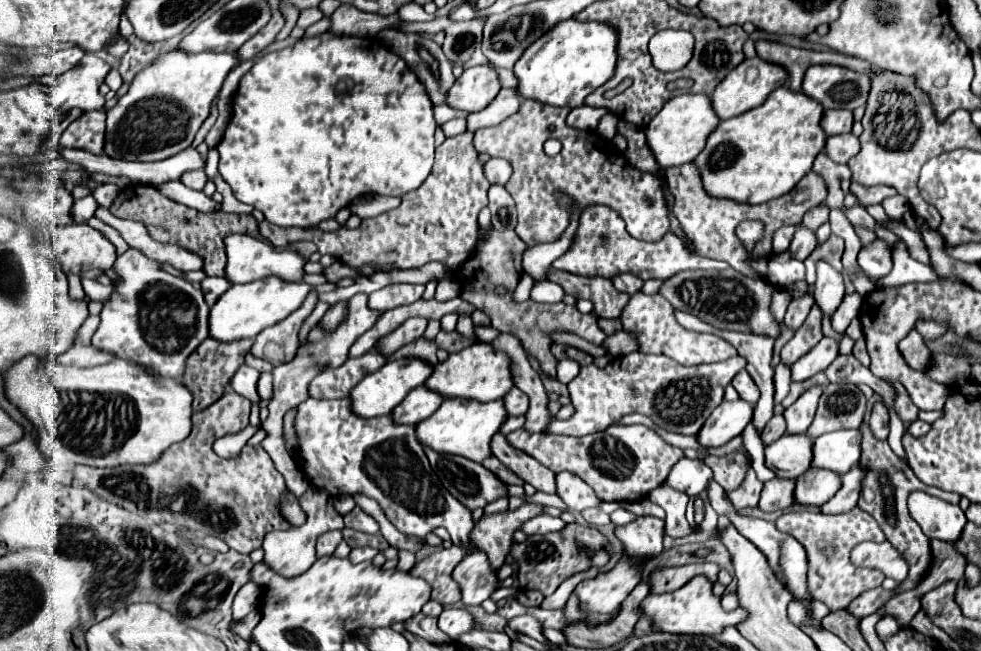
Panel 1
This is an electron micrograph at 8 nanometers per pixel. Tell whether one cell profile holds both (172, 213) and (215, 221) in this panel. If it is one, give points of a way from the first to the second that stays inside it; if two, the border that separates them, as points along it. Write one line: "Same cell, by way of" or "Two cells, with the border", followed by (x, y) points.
Same cell, by way of (194, 229)

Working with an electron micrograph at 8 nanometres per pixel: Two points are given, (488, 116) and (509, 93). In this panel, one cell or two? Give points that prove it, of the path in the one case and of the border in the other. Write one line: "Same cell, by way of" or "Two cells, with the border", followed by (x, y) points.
Same cell, by way of (499, 102)

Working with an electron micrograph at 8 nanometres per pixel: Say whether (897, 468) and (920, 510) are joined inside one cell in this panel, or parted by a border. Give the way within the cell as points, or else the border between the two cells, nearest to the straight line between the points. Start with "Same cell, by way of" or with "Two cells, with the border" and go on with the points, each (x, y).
Two cells, with the border (927, 537), (919, 524), (909, 514), (908, 497), (914, 491), (923, 491), (947, 502)

